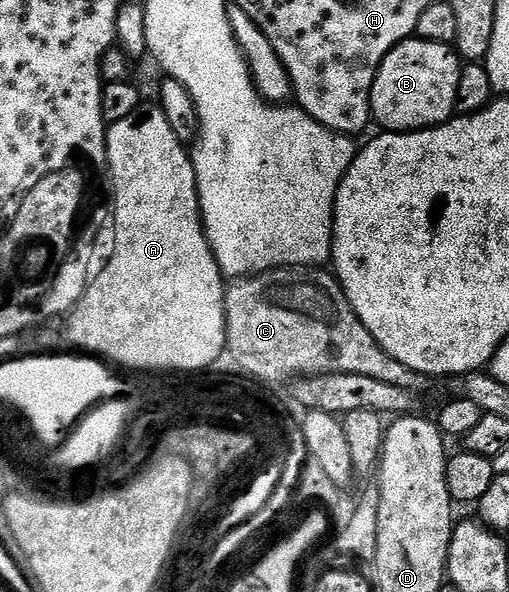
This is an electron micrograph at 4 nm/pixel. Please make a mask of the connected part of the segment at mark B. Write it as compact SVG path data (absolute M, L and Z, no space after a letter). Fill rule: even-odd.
M411 37L405 39L400 45L396 45L392 49L392 53L388 53L388 57L384 57L384 61L380 65L380 69L374 78L374 84L370 90L370 113L375 124L379 123L379 128L385 129L387 132L392 131L423 131L426 127L439 127L441 123L449 123L456 111L456 89L459 88L460 73L464 66L463 60L460 58L457 50L449 43L437 43L436 41L428 41Z

